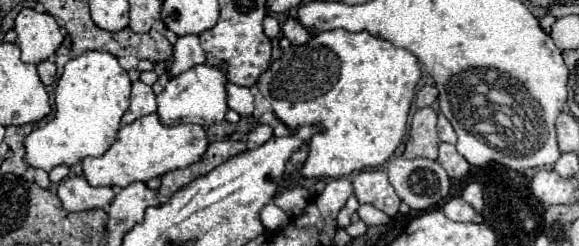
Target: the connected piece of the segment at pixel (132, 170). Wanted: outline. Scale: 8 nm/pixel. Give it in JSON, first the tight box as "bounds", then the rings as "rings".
{"bounds":[82,113,208,187],"rings":[[[156,113],[136,119],[118,131],[116,141],[102,157],[86,157],[82,171],[92,187],[128,187],[134,181],[148,181],[168,171],[196,163],[208,147],[206,133],[200,125],[174,125],[164,127]]]}

